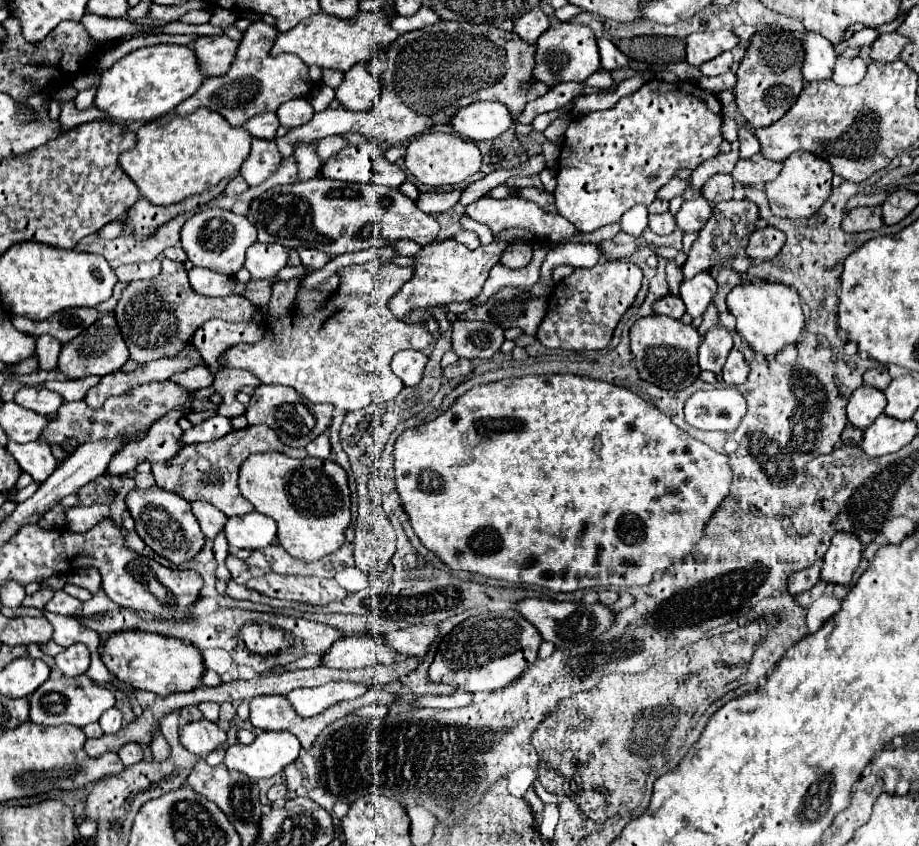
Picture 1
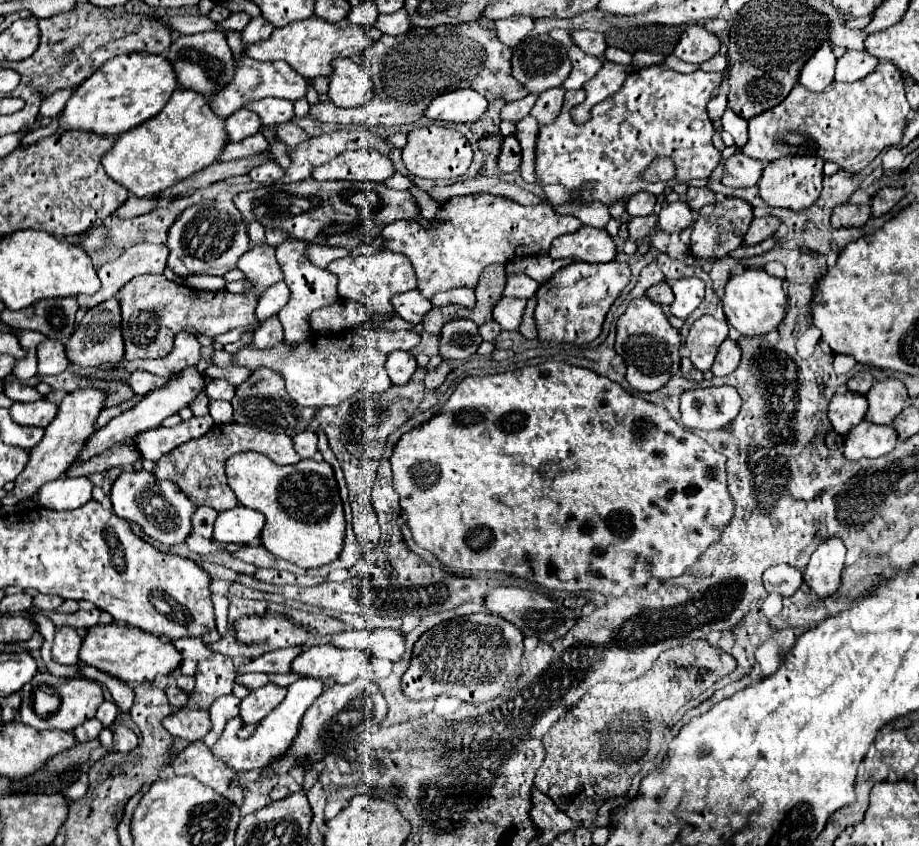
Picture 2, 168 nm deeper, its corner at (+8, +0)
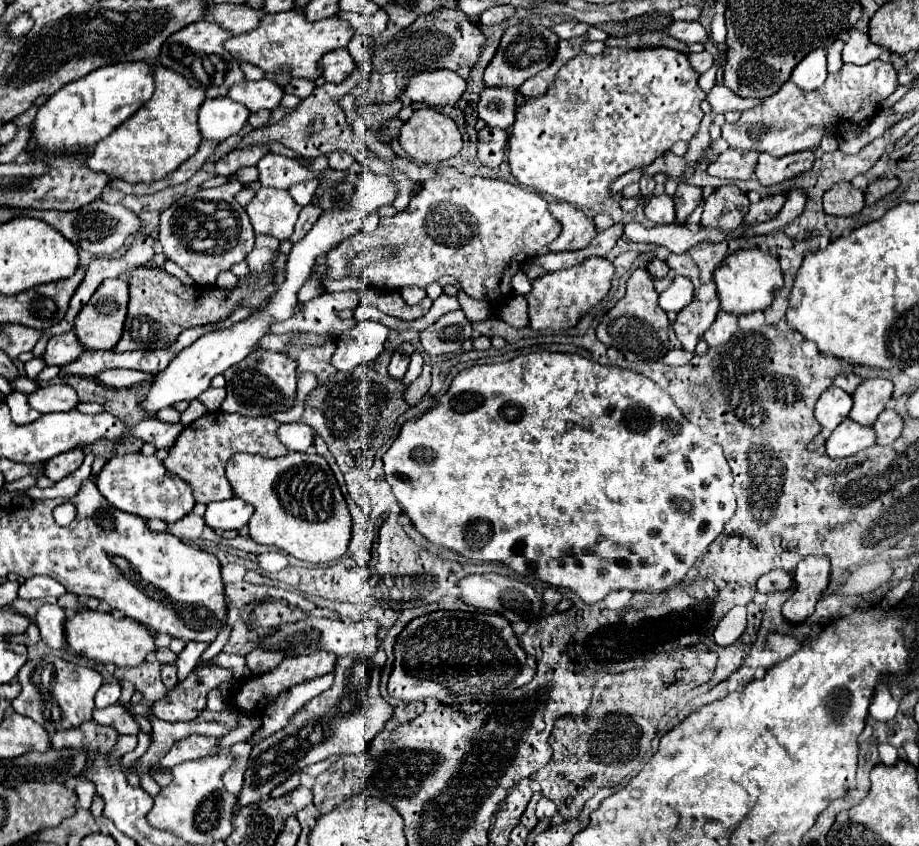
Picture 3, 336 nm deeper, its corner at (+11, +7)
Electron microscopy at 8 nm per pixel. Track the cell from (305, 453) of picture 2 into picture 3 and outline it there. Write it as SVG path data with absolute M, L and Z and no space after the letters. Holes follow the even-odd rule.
M301 422L281 424L277 436L289 452L307 452L307 448L313 444L313 430Z

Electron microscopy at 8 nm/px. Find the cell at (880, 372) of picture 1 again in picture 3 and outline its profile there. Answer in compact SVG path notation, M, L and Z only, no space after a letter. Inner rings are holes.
M839 374L839 376L833 380L833 386L843 388L845 392L853 394L861 382L863 382L863 378L857 376L857 374Z

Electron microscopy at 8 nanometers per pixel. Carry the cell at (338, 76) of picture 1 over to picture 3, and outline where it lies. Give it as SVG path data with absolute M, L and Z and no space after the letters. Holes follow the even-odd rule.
M293 78L289 86L285 86L285 92L291 92L295 96L299 96L301 100L311 96L311 92L315 90L315 82L313 80L305 80L305 78Z

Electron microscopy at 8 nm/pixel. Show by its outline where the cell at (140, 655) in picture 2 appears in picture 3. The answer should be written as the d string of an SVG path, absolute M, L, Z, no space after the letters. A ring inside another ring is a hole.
M83 608L75 616L67 618L67 644L77 654L83 654L103 664L115 664L123 668L135 668L143 664L157 650L155 638L147 626L131 618L117 618L107 612L93 612L89 608Z

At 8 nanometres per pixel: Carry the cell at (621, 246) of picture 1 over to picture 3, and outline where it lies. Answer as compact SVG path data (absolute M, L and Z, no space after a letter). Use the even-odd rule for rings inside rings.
M567 202L549 204L549 212L559 220L561 234L549 244L551 252L567 252L567 250L583 250L597 234L593 220L589 220L581 210Z

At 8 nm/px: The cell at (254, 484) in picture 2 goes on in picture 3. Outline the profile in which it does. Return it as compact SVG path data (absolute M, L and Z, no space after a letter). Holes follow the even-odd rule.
M289 452L273 460L257 454L235 454L225 472L235 496L255 508L247 524L255 542L277 546L311 564L331 562L347 552L351 514L327 460L319 454Z

